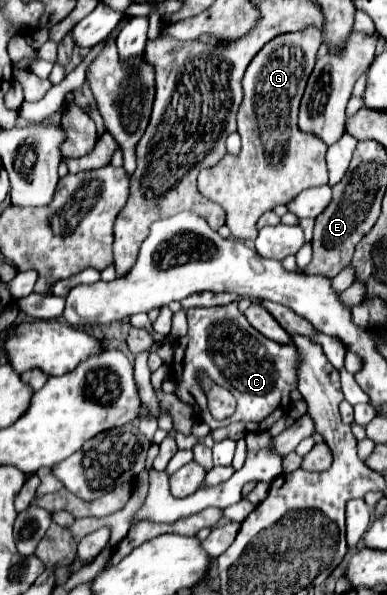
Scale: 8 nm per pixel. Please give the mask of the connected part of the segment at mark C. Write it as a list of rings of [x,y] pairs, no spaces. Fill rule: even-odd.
[[[236,301],[230,305],[218,307],[192,307],[186,309],[188,317],[188,335],[178,339],[174,345],[174,363],[172,375],[176,381],[176,397],[188,403],[196,419],[204,421],[212,431],[226,427],[234,421],[246,425],[248,431],[268,431],[280,417],[288,413],[290,391],[296,387],[296,349],[294,345],[274,343],[254,327],[248,325],[246,317],[238,311]],[[200,375],[210,377],[216,385],[234,393],[238,401],[238,411],[224,419],[216,421],[208,411],[208,397],[202,389]]]

